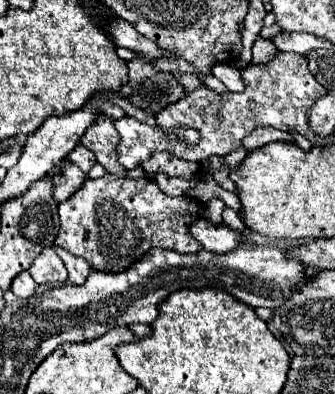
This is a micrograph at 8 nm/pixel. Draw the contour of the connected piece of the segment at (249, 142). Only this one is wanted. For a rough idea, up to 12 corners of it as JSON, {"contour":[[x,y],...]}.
{"contour":[[269,127],[255,129],[245,137],[247,151],[259,149],[267,143],[285,141],[293,143],[293,137],[279,129]]}

